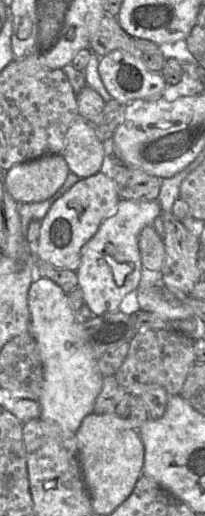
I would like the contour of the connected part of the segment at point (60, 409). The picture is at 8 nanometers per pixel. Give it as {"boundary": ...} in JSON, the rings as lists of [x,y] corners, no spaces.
{"boundary":[[[47,277],[32,282],[28,292],[31,335],[36,343],[44,372],[44,383],[38,403],[40,419],[57,424],[63,431],[76,433],[83,419],[94,412],[104,376],[88,342],[86,329],[72,310],[68,294]]]}

